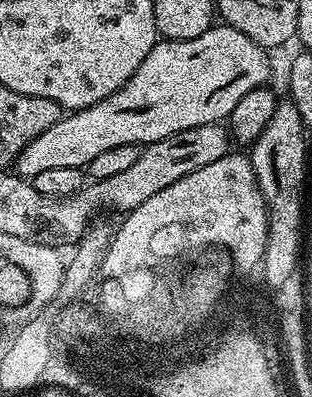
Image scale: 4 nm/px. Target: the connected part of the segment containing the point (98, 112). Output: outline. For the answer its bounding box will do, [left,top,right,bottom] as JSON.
[16,26,270,178]

